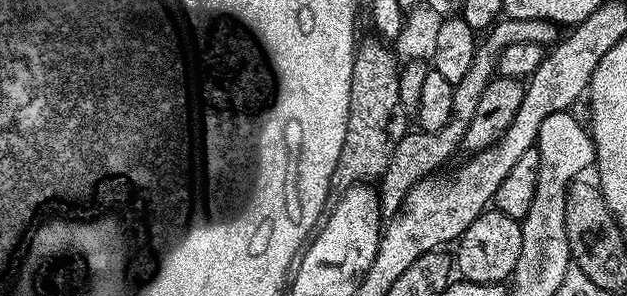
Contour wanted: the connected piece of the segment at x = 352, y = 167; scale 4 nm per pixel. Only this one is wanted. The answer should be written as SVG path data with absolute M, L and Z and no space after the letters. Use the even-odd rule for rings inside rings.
M381 39L366 40L357 45L352 66L352 86L350 87L350 117L346 127L344 146L340 150L340 158L336 162L336 170L332 170L331 189L345 190L355 184L377 181L388 170L388 162L392 162L392 153L400 146L400 138L408 131L408 117L404 114L404 106L400 102L400 60L395 49Z

